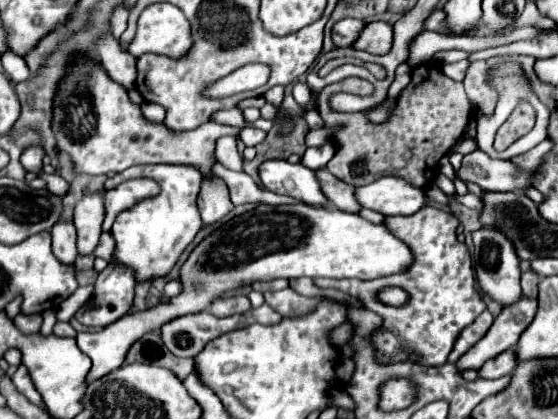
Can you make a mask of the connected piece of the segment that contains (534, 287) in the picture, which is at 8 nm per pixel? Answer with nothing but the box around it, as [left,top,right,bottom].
[522,272,540,300]

